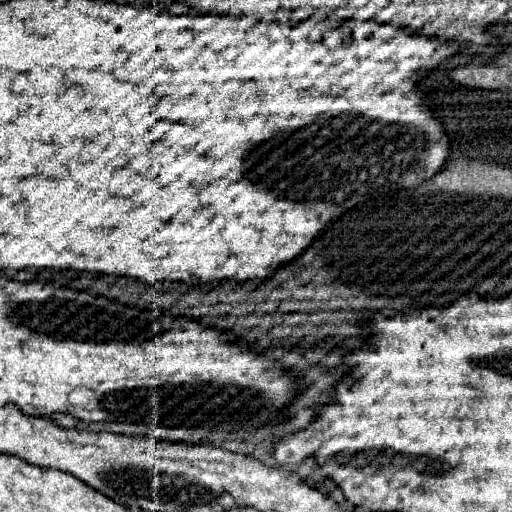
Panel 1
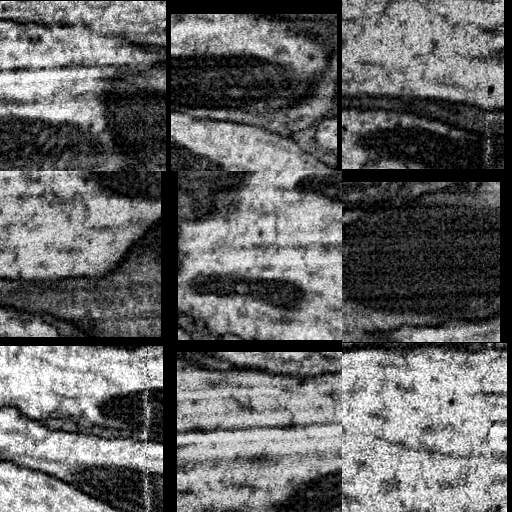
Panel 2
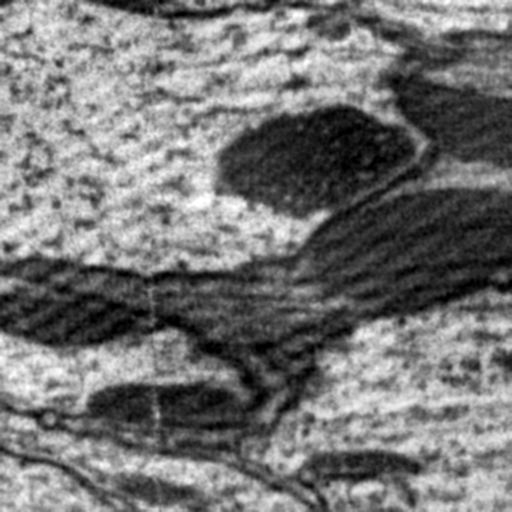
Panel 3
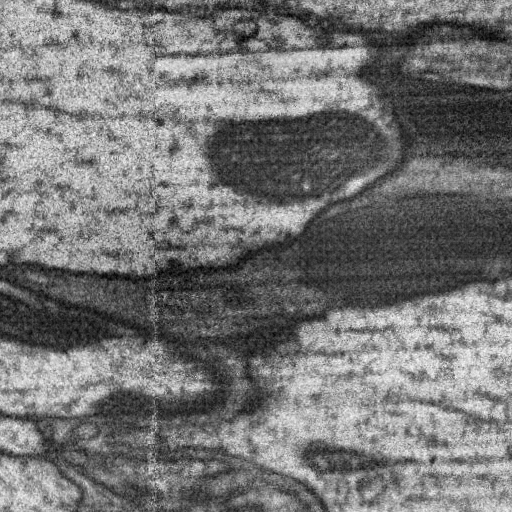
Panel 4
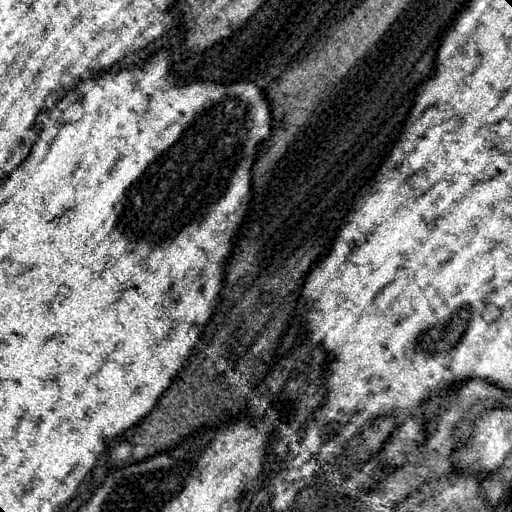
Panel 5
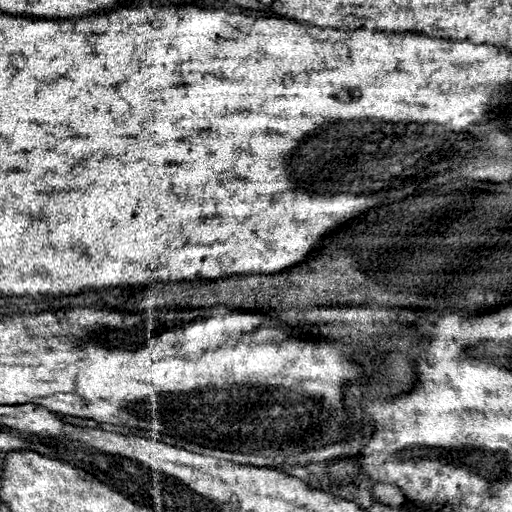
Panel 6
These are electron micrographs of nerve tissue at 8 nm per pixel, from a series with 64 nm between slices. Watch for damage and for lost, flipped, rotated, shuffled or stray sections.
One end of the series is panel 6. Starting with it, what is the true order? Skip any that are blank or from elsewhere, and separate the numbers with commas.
6, 2, 1, 3, 4, 5

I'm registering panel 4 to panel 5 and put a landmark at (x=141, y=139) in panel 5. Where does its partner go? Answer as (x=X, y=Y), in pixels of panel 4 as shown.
(x=271, y=92)

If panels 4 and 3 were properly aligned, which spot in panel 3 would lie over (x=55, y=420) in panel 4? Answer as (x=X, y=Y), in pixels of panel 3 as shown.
(x=49, y=415)

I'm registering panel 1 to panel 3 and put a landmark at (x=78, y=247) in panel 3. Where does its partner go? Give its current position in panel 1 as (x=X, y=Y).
(x=74, y=254)

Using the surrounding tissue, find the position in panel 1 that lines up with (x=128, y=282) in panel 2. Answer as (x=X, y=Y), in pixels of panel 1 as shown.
(x=309, y=287)

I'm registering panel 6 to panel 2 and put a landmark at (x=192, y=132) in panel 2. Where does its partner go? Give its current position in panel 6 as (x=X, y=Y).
(x=195, y=468)

